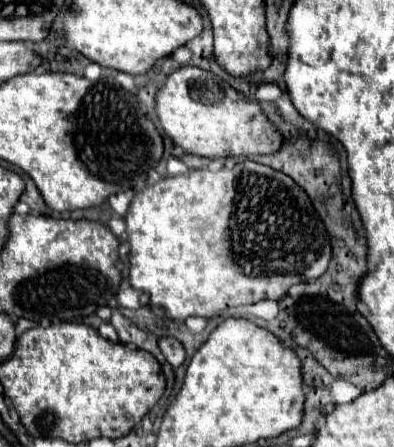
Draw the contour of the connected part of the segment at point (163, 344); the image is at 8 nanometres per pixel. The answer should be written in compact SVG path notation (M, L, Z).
M160 337L160 339L158 339L158 347L160 347L162 355L166 357L166 361L168 361L174 369L184 363L186 355L184 355L184 347L182 347L182 343L180 343L178 339L174 339L174 337Z

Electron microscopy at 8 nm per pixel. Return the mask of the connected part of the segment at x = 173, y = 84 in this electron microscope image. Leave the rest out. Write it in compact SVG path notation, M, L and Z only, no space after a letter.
M180 67L166 77L156 93L156 115L172 143L190 155L266 155L276 153L282 143L280 133L268 123L256 101L248 101L214 73L198 67Z

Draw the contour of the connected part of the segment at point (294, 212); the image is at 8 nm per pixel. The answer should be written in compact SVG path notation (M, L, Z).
M240 161L236 169L220 169L216 173L202 169L202 171L190 171L188 175L174 175L174 177L164 177L162 181L154 185L146 185L142 191L138 191L128 207L128 213L124 217L126 221L126 241L130 243L130 253L128 253L128 281L134 289L144 291L150 295L148 305L154 311L164 311L166 317L172 321L184 321L186 317L214 317L218 311L226 307L240 307L240 305L252 305L262 299L280 299L286 295L288 287L294 283L310 281L320 277L328 263L330 263L330 239L326 235L324 223L318 219L308 195L294 183L292 179L280 171L272 171L266 165L254 163L254 161Z

